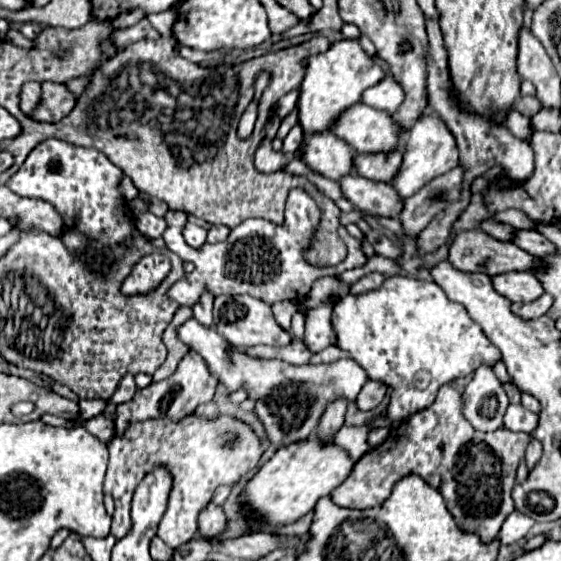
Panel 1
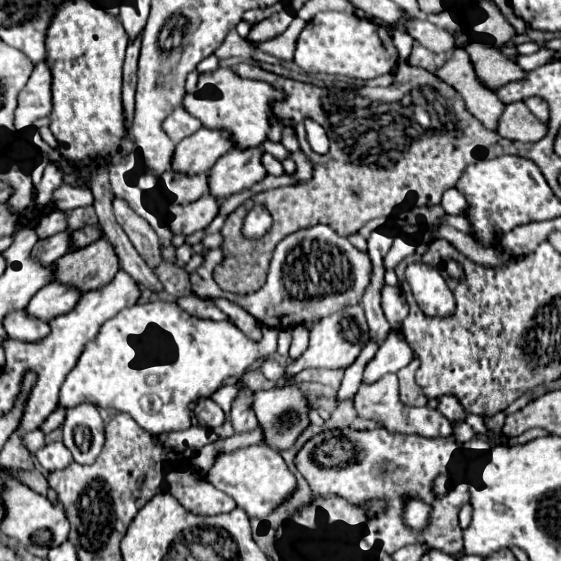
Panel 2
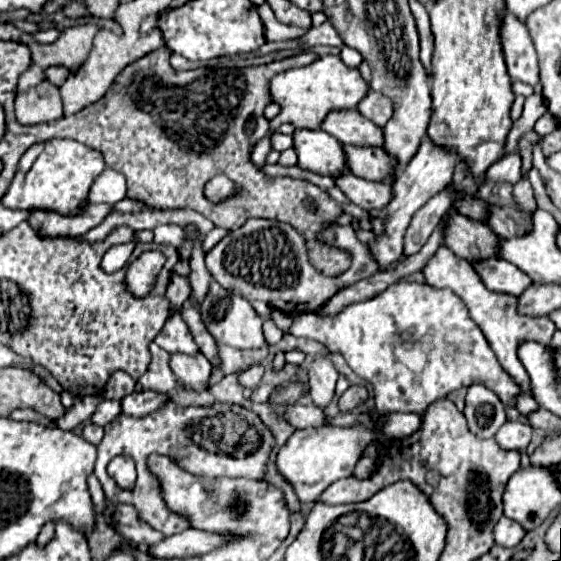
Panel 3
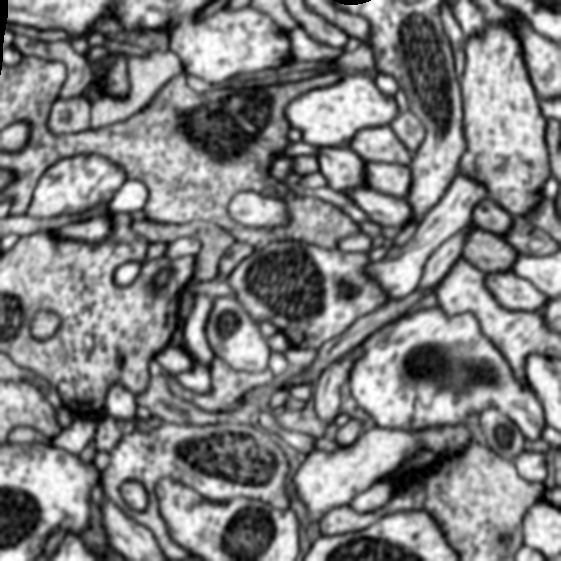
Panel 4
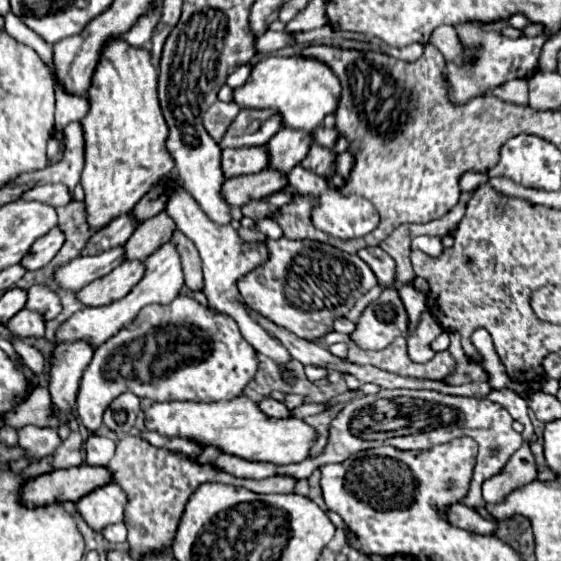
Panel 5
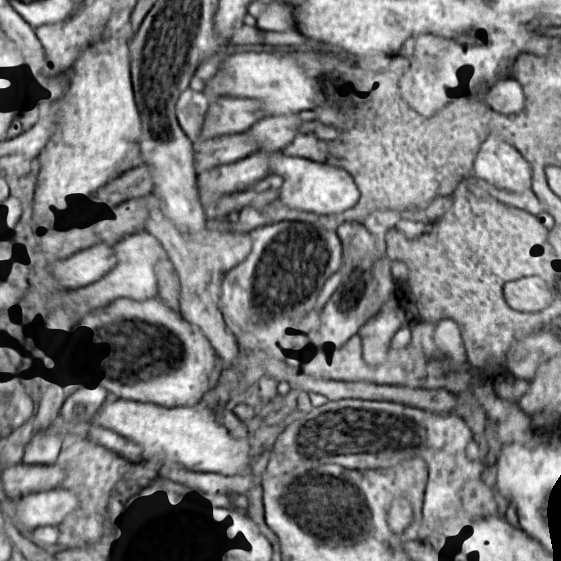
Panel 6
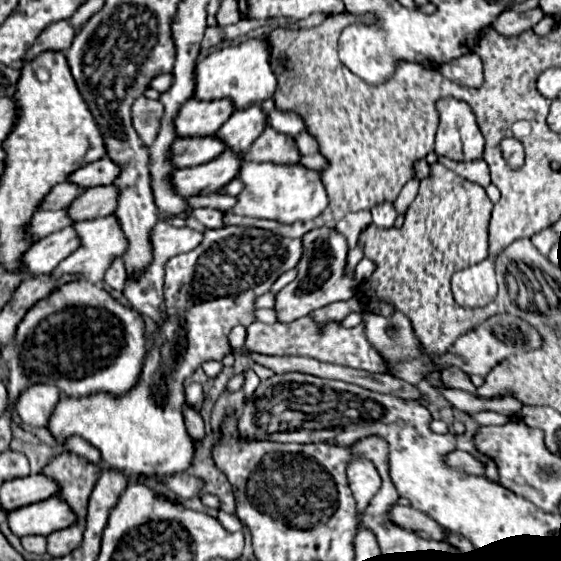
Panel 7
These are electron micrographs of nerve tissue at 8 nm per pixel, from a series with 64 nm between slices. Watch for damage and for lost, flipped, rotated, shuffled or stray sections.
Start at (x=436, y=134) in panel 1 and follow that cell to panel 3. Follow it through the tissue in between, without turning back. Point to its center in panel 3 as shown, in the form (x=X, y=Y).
(x=432, y=168)

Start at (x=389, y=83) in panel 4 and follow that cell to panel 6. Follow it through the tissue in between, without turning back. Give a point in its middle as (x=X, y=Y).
(x=208, y=73)

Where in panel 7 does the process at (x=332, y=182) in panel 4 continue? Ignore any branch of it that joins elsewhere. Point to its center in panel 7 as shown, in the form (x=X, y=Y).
(x=241, y=130)

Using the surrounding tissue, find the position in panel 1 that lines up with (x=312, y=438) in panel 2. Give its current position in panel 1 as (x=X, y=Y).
(x=255, y=424)

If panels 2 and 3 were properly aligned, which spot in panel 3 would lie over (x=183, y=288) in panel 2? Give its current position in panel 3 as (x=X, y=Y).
(x=387, y=265)

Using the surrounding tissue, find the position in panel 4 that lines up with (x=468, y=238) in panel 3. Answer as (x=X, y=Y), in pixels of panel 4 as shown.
(x=498, y=258)

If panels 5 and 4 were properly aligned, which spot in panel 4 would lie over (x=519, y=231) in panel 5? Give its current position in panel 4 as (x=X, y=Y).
(x=71, y=254)

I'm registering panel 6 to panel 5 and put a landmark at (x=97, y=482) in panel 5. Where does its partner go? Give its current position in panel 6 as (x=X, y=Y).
(x=32, y=482)

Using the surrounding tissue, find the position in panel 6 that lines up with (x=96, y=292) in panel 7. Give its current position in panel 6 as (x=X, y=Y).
(x=153, y=310)

